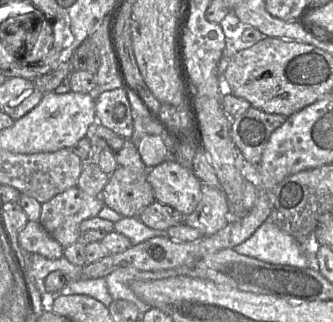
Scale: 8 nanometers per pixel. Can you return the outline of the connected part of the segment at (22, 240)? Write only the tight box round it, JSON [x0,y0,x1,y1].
[18,221,64,259]

